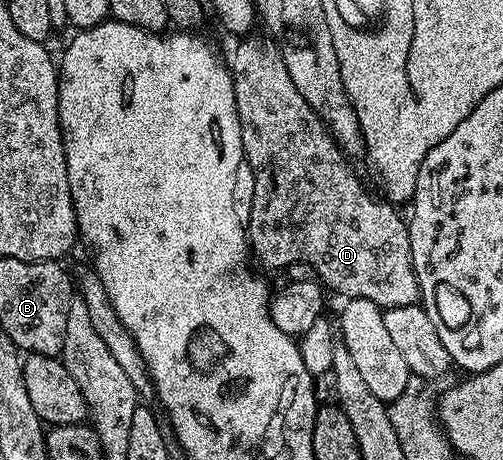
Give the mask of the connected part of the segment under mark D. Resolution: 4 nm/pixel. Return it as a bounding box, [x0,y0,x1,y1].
[231,38,423,310]

